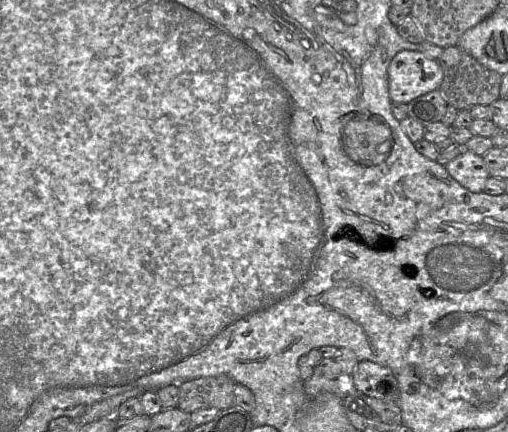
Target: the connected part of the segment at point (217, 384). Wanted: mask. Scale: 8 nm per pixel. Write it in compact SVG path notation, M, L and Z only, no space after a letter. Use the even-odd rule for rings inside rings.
M229 376L200 377L179 385L178 409L193 413L202 408L219 410L234 406L237 382Z

